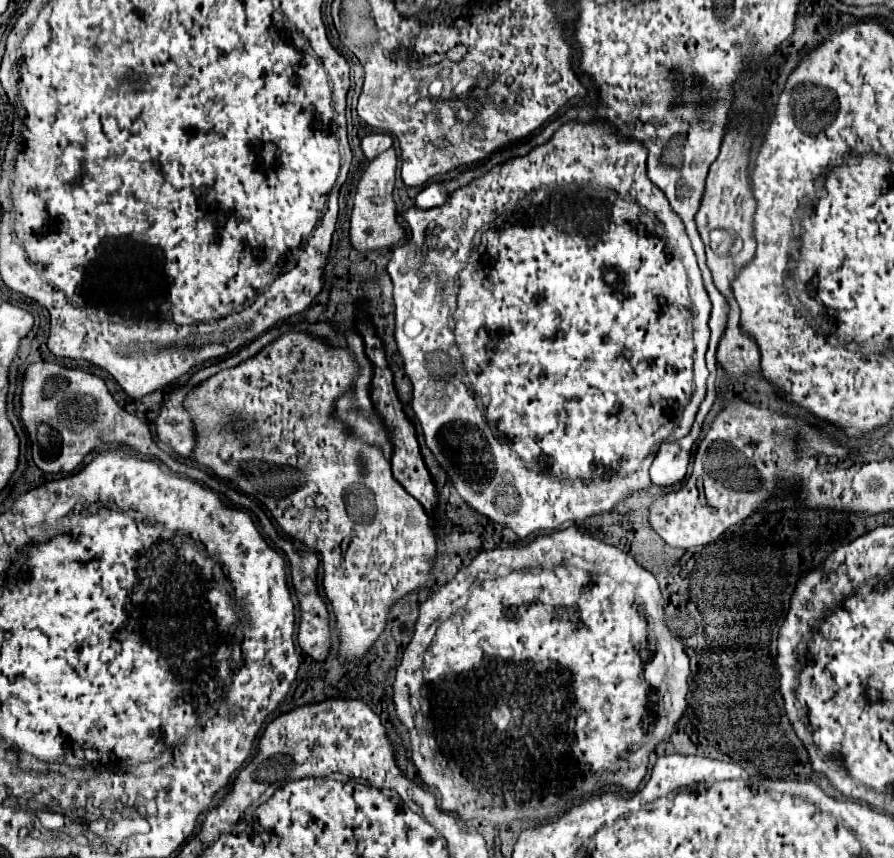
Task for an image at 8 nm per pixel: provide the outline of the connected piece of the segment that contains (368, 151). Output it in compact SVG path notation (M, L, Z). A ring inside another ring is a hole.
M368 134L362 138L362 150L368 160L376 158L384 150L388 150L390 146L392 146L392 138L388 134Z

